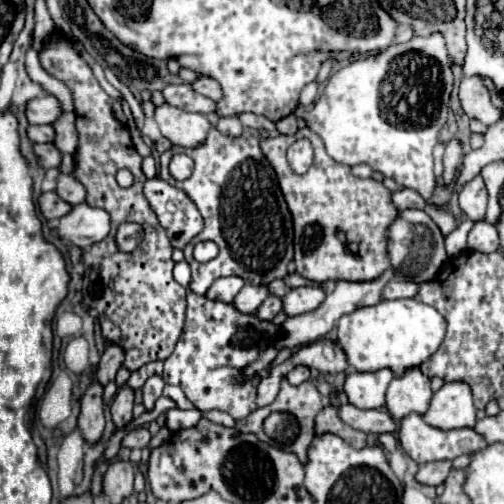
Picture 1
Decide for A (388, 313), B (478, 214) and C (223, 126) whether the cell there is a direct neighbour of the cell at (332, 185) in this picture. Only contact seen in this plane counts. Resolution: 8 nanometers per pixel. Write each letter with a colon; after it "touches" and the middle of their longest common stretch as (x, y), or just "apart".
A: apart
B: apart
C: apart

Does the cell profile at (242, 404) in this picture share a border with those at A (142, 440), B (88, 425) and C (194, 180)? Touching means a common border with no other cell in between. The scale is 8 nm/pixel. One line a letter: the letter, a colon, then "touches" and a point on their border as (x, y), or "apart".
A: apart
B: apart
C: touches (196, 293)

